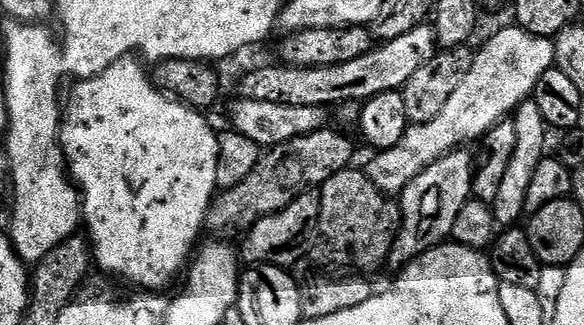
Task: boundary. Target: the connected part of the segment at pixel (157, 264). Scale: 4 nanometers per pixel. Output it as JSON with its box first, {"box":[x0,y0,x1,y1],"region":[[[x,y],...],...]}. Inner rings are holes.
{"box":[60,56,218,292],"region":[[[125,56],[109,61],[109,66],[97,78],[88,78],[85,82],[77,84],[72,99],[69,102],[67,99],[66,102],[66,113],[63,115],[60,128],[60,145],[64,147],[64,157],[70,163],[70,177],[82,191],[82,222],[86,230],[88,226],[86,234],[94,251],[95,265],[101,266],[108,274],[117,274],[118,277],[133,282],[136,288],[153,292],[152,290],[162,289],[184,265],[189,265],[193,257],[192,245],[199,240],[200,229],[205,229],[208,208],[212,205],[218,190],[218,134],[215,129],[212,131],[208,127],[207,120],[203,118],[205,115],[199,109],[193,109],[169,96],[165,91],[157,89],[153,85],[149,71],[144,71],[134,59],[135,57]]]}

